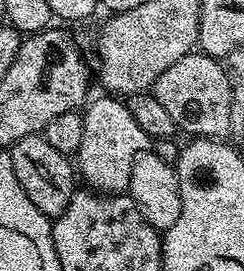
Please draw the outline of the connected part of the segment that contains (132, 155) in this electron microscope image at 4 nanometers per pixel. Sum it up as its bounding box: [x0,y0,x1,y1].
[75,94,151,194]

